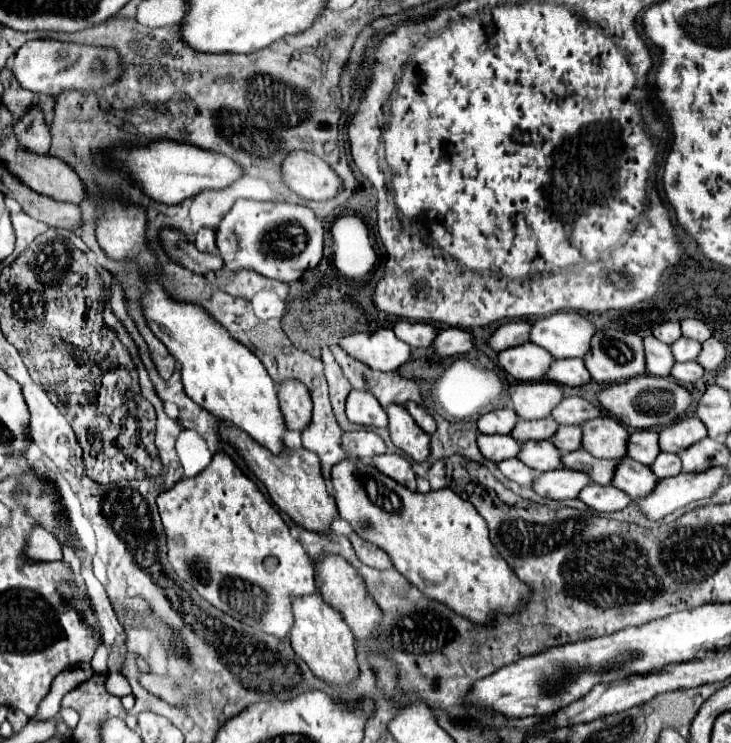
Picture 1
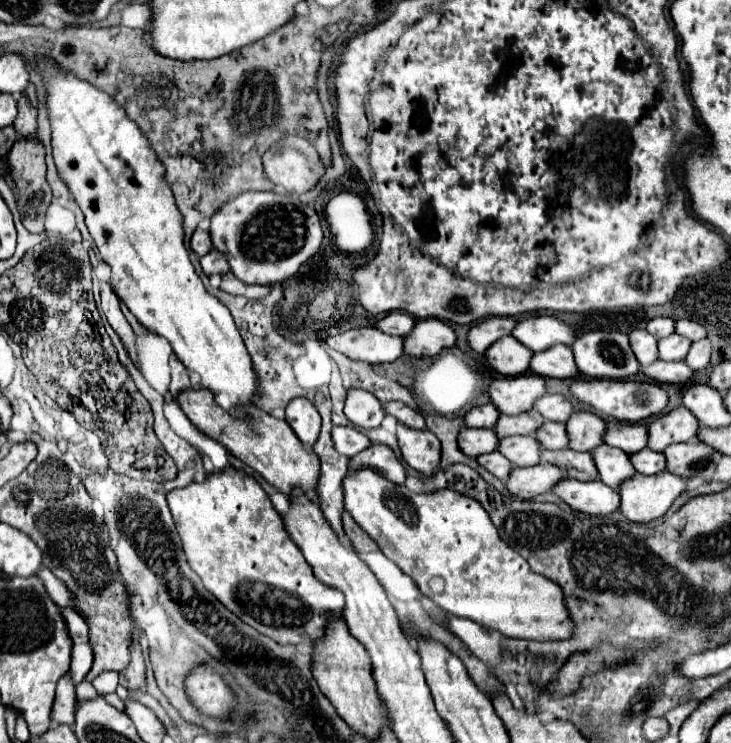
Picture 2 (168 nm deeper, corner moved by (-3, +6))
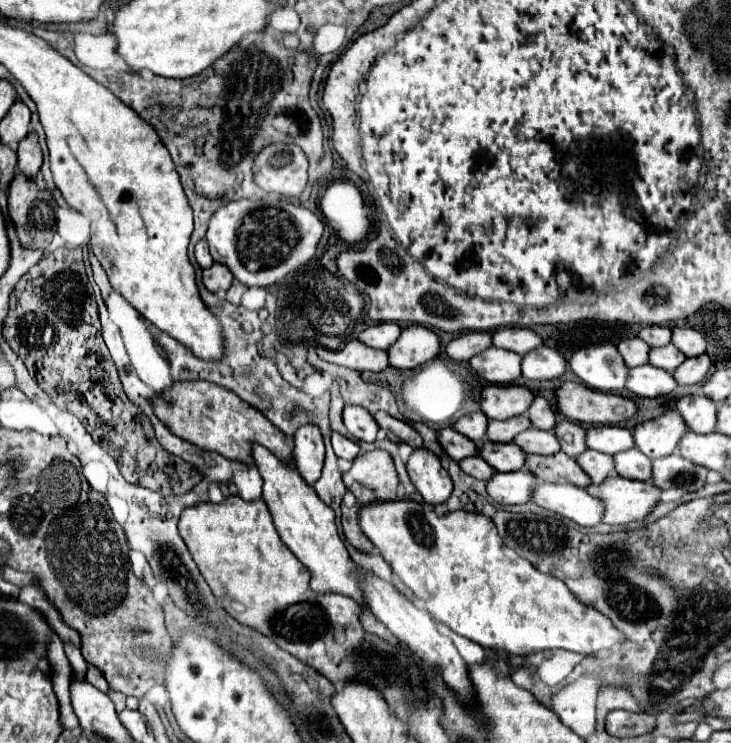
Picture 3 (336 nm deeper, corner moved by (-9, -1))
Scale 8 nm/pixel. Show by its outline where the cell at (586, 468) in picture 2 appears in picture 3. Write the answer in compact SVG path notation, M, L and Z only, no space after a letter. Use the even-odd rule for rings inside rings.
M555 453L555 455L527 455L525 467L537 475L539 481L569 481L577 487L589 487L591 479L589 475L585 475L585 471L581 471L581 467L577 467L577 461L571 459L565 453Z

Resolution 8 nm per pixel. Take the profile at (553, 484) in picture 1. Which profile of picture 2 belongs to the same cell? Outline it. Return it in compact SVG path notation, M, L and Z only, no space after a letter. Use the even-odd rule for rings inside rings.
M535 464L527 468L513 468L513 472L505 480L505 488L509 490L511 496L517 498L533 498L537 494L549 492L555 484L555 480L561 480L565 472L551 464Z

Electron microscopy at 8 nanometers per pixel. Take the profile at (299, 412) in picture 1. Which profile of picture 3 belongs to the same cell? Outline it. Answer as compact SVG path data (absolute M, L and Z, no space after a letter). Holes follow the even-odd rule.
M301 425L299 431L293 435L295 439L295 465L301 477L313 485L323 467L323 457L325 457L325 445L319 427L313 425Z

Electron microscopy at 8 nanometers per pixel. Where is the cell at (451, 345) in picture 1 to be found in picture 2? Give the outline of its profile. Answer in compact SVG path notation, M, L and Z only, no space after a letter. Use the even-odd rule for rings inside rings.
M415 320L413 330L403 338L403 354L413 358L425 358L425 356L437 356L439 350L455 346L455 332L441 320Z

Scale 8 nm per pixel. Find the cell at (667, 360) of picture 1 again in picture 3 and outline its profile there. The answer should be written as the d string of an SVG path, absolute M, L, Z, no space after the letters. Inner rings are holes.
M639 337L625 339L617 347L619 347L619 351L621 351L621 355L629 367L639 367L639 365L649 363L651 347L643 339L639 339Z

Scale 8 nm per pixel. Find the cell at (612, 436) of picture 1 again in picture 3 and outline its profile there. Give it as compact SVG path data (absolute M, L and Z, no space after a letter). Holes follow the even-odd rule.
M561 419L555 427L555 435L561 443L561 451L567 453L569 457L577 457L583 451L587 451L587 447L585 447L585 429L579 423L573 423L569 419Z

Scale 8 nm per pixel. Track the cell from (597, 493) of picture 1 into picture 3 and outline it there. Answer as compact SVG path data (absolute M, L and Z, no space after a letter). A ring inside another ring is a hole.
M539 483L533 493L533 503L559 513L581 527L599 525L601 515L605 513L601 499L589 495L583 487L573 487L573 483Z

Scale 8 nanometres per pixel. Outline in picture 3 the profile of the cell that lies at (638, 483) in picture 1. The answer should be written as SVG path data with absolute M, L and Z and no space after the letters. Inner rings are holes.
M589 449L589 451L581 453L575 461L591 477L591 481L595 485L603 483L609 477L609 473L613 473L613 457L605 455L605 453L599 453L599 451Z

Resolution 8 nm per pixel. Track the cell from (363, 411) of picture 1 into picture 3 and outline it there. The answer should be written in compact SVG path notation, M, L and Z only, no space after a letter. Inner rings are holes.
M345 407L343 421L345 421L347 431L359 441L375 441L379 427L373 415L365 411L365 407Z

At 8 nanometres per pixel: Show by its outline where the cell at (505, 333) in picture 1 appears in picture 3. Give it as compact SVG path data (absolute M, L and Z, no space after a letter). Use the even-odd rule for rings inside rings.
M471 331L471 333L463 333L457 339L453 339L447 345L447 355L455 361L469 361L471 355L479 355L481 351L489 349L491 345L493 345L491 333Z

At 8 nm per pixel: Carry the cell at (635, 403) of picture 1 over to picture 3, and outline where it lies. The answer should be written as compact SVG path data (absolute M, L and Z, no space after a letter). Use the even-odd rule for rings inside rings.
M571 381L557 387L557 403L567 419L585 425L603 425L609 419L631 419L637 415L637 403L631 397L603 393Z

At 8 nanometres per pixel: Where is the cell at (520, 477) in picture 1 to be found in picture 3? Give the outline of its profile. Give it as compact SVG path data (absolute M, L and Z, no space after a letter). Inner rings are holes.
M467 457L463 461L459 461L461 469L467 473L467 475L473 475L477 479L483 479L483 481L489 481L497 471L493 471L493 467L489 467L489 463L485 463L481 457Z

